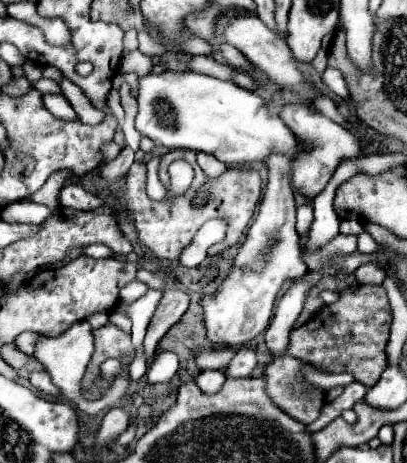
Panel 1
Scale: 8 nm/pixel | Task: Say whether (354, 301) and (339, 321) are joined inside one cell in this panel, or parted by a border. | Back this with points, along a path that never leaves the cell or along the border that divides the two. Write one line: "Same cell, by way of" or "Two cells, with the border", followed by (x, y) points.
Same cell, by way of (347, 311)

